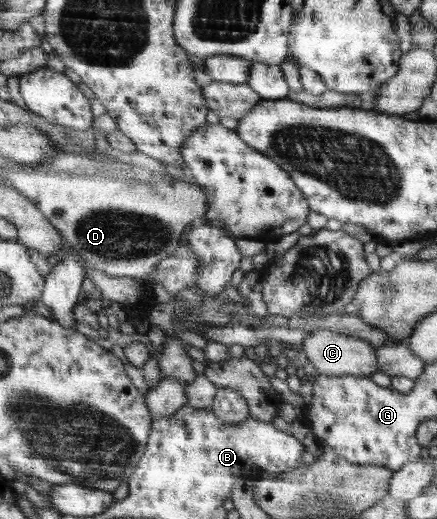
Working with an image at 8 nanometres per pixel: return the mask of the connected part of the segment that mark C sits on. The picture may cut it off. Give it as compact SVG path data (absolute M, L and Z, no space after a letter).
M327 330L312 331L303 340L303 350L309 361L320 375L357 375L370 377L377 370L376 347L370 345L364 339L346 335L344 332L336 333Z

